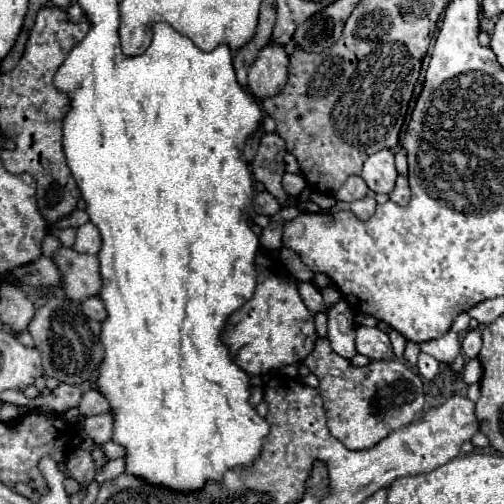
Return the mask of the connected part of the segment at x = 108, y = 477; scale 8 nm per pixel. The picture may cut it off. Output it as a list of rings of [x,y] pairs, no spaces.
[[[114,459],[114,461],[106,461],[98,471],[96,471],[96,481],[98,485],[106,483],[106,481],[112,481],[114,477],[122,475],[124,473],[124,459]]]

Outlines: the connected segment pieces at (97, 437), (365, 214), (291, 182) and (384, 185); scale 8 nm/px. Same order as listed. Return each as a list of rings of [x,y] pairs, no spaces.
[[[104,413],[104,415],[94,415],[88,417],[84,421],[84,431],[100,445],[112,439],[112,415]]]
[[[364,197],[364,199],[358,199],[358,201],[352,201],[350,203],[350,209],[352,213],[360,219],[360,221],[368,221],[374,211],[376,211],[376,201],[372,197]]]
[[[286,173],[284,179],[282,179],[282,187],[284,187],[284,191],[286,191],[290,197],[298,197],[300,191],[306,187],[306,181],[304,181],[302,175]]]
[[[382,149],[364,161],[362,179],[374,193],[390,193],[396,187],[398,171],[394,167],[394,153]]]

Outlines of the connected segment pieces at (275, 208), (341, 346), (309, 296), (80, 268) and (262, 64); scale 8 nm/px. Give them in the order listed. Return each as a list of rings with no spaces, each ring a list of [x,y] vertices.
[[[262,191],[254,197],[254,211],[258,215],[276,215],[280,211],[280,203],[268,191]]]
[[[342,299],[328,309],[328,339],[332,349],[344,357],[352,359],[356,355],[354,347],[354,311]]]
[[[300,283],[298,291],[300,291],[300,297],[302,297],[304,305],[310,309],[310,313],[314,313],[314,315],[316,313],[326,313],[326,305],[322,301],[322,295],[312,283]]]
[[[60,247],[52,261],[56,263],[62,279],[64,293],[74,299],[82,301],[86,297],[100,293],[100,273],[98,273],[98,257],[96,255],[80,255],[70,247]]]
[[[266,45],[248,71],[248,91],[258,101],[278,95],[288,79],[288,57],[284,47]]]

